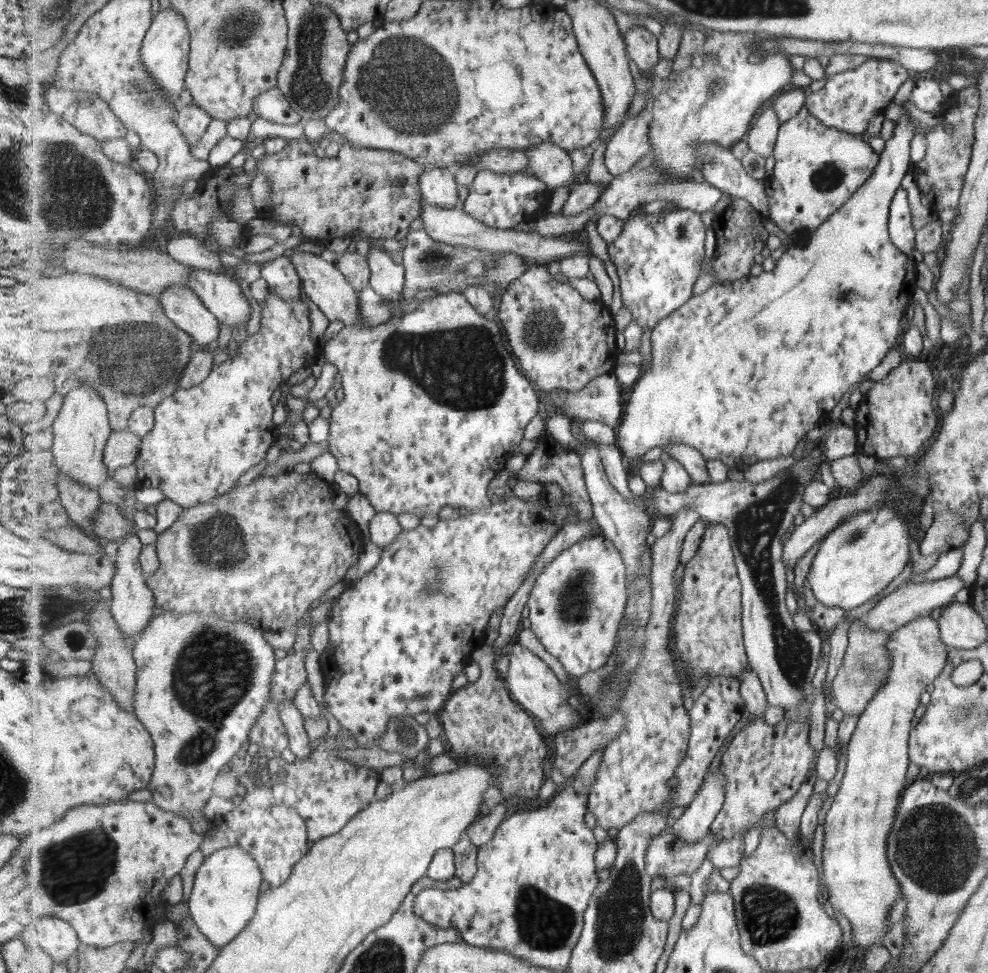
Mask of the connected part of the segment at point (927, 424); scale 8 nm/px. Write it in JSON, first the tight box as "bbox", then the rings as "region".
{"bbox":[853,355,937,459],"region":[[[901,355],[899,364],[891,368],[883,380],[873,382],[855,409],[853,427],[856,429],[859,451],[878,459],[917,454],[937,426],[931,398],[933,374],[929,366],[917,358]]]}

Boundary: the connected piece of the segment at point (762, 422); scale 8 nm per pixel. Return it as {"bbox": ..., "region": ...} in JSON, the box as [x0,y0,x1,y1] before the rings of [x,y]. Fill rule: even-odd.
{"bbox":[616,107,916,467],"region":[[[901,107],[901,114],[894,121],[894,129],[893,134],[889,140],[885,140],[884,149],[880,153],[880,162],[876,165],[876,168],[873,169],[873,174],[869,177],[869,180],[836,212],[833,213],[831,217],[828,218],[827,221],[824,222],[823,225],[820,226],[819,229],[816,230],[815,233],[812,233],[812,237],[809,240],[807,246],[799,246],[796,248],[792,245],[789,245],[784,254],[780,257],[779,260],[775,262],[776,267],[770,272],[763,272],[759,277],[749,275],[747,278],[741,278],[737,281],[727,281],[725,283],[719,283],[713,285],[709,289],[707,289],[700,296],[695,296],[691,298],[684,306],[681,306],[681,309],[675,310],[669,317],[661,320],[659,324],[653,331],[653,358],[652,362],[648,364],[648,366],[643,366],[642,368],[642,376],[639,381],[637,381],[637,385],[633,386],[633,392],[630,394],[630,399],[626,404],[626,409],[624,411],[624,415],[622,416],[622,426],[617,428],[616,433],[618,434],[618,444],[621,452],[624,454],[624,465],[627,467],[629,462],[633,462],[635,458],[639,458],[639,456],[643,456],[643,454],[647,454],[649,450],[653,450],[654,446],[660,447],[665,452],[669,443],[682,442],[683,444],[692,446],[697,448],[703,453],[703,456],[708,461],[714,460],[722,460],[728,467],[733,466],[745,466],[745,464],[755,464],[756,462],[762,460],[771,460],[778,459],[779,457],[787,457],[792,456],[801,451],[801,445],[803,438],[805,438],[805,434],[809,434],[814,427],[820,425],[822,421],[826,421],[827,416],[841,400],[843,400],[843,396],[847,394],[847,392],[851,392],[855,384],[861,383],[861,380],[881,362],[881,358],[887,354],[887,350],[893,346],[893,342],[895,342],[895,338],[897,338],[897,334],[899,334],[899,321],[901,319],[901,315],[903,315],[903,308],[907,306],[907,302],[911,300],[911,294],[913,294],[913,284],[915,284],[915,268],[913,268],[914,260],[909,260],[904,253],[900,250],[897,250],[896,246],[893,246],[892,242],[889,242],[888,238],[888,213],[890,208],[890,203],[892,202],[892,197],[896,194],[896,190],[900,188],[899,181],[903,178],[903,175],[907,172],[907,164],[911,160],[909,158],[909,140],[913,136],[915,132],[916,122],[908,116],[908,112]]]}

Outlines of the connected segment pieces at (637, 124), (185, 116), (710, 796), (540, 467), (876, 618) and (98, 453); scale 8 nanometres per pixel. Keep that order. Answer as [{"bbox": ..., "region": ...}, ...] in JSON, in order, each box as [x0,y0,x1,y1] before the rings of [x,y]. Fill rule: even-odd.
[{"bbox":[604,115,652,176],"region":[[[634,115],[621,124],[606,144],[604,153],[604,164],[611,175],[619,176],[652,156],[649,133],[647,115]]]},{"bbox":[175,101,213,149],"region":[[[193,101],[190,105],[179,107],[175,123],[193,149],[204,138],[213,121],[212,114]]]},{"bbox":[672,768,727,843],"region":[[[714,768],[712,775],[706,781],[693,802],[685,808],[683,814],[675,821],[672,827],[679,838],[688,843],[696,843],[708,837],[712,832],[712,824],[725,804],[725,785],[727,778],[722,770]]]},{"bbox":[516,434,593,520],"region":[[[542,434],[539,437],[537,446],[527,456],[525,464],[517,473],[516,478],[540,483],[542,486],[545,484],[558,484],[562,488],[566,502],[570,502],[570,506],[579,511],[581,520],[593,517],[593,503],[584,477],[582,458],[575,451],[570,451],[557,442],[553,436]]]},{"bbox":[862,574,964,632],"region":[[[956,574],[932,581],[902,584],[885,597],[879,599],[862,619],[866,621],[867,626],[873,632],[877,632],[878,630],[891,632],[902,624],[913,620],[915,617],[929,614],[933,608],[940,608],[950,603],[954,600],[954,594],[961,587],[964,587],[964,584],[962,584],[962,580]]]},{"bbox":[52,386,113,490],"region":[[[79,386],[66,394],[53,424],[55,435],[52,451],[60,472],[97,490],[113,475],[104,461],[104,450],[113,431],[109,411],[108,403],[100,392],[91,386]]]}]

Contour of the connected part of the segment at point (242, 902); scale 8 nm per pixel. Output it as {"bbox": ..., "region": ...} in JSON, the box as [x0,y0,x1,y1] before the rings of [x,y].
{"bbox":[187,845,263,948],"region":[[[241,845],[217,850],[204,858],[194,876],[193,889],[187,901],[189,914],[196,920],[200,931],[223,948],[243,933],[256,916],[263,880],[257,860]]]}

